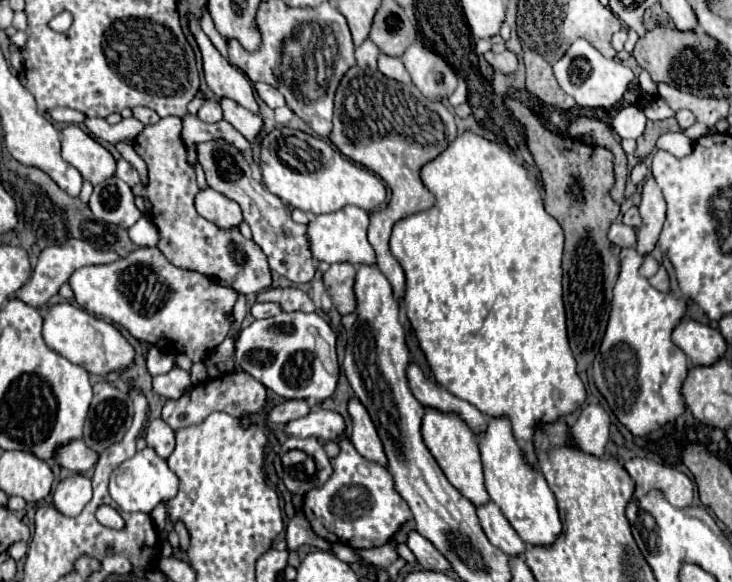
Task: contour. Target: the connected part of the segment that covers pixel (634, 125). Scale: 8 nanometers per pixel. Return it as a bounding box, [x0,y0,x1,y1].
[612,105,646,139]

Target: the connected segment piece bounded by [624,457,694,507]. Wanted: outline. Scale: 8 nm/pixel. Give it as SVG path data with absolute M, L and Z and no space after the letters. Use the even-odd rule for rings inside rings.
M642 457L626 461L624 467L636 483L636 499L644 497L652 489L658 489L674 507L688 507L692 503L694 481L686 473Z

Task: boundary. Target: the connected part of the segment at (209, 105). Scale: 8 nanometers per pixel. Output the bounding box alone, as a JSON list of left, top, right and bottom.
[198,101,222,123]

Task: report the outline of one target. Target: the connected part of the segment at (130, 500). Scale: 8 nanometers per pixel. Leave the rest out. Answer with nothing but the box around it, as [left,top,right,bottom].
[110,447,178,513]

